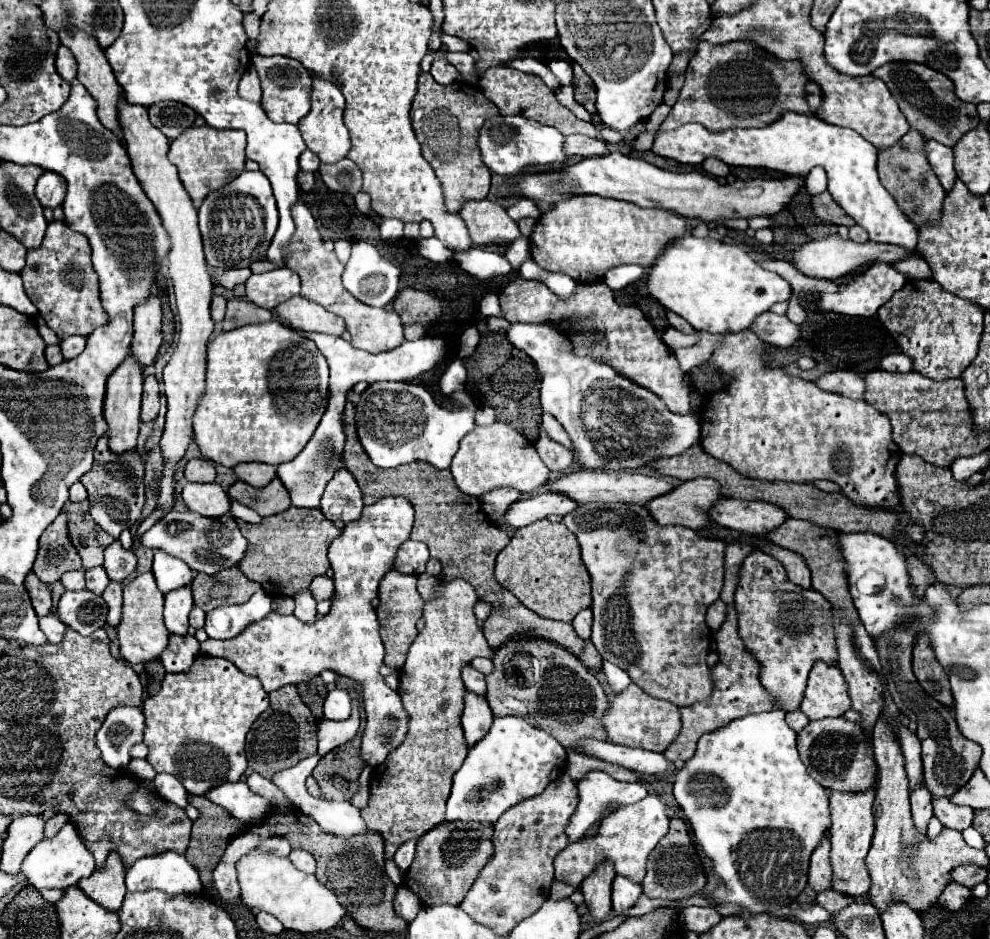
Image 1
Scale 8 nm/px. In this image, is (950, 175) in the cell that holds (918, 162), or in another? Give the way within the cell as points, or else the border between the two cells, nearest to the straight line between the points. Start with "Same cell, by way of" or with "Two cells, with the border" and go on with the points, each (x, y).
Two cells, with the border (927, 140), (925, 148), (928, 152), (928, 161), (934, 173), (938, 176), (942, 187), (947, 190)

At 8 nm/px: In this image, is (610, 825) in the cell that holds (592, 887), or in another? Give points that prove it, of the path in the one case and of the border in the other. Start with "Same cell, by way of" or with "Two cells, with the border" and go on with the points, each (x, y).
Two cells, with the border (580, 888), (584, 879), (587, 879), (604, 863), (611, 863), (616, 875)

